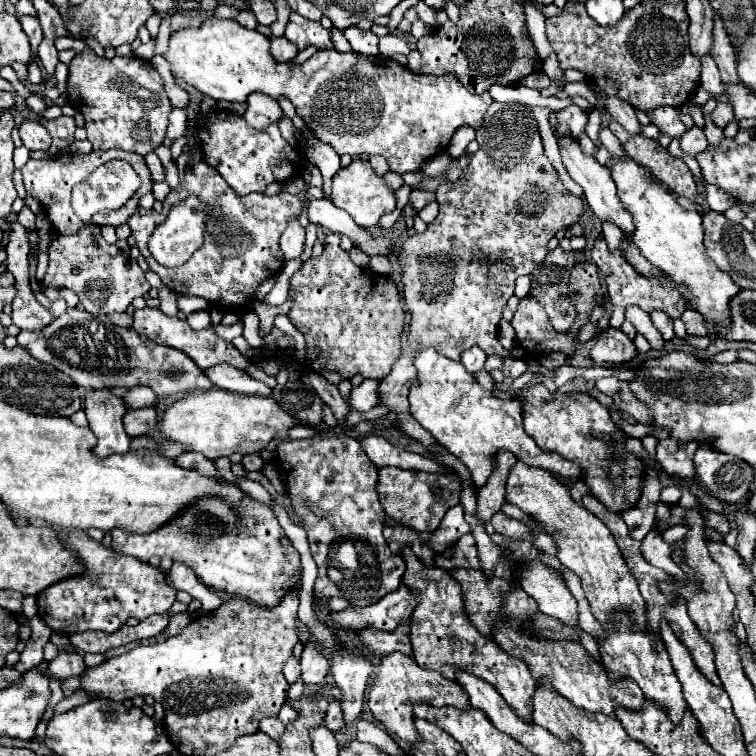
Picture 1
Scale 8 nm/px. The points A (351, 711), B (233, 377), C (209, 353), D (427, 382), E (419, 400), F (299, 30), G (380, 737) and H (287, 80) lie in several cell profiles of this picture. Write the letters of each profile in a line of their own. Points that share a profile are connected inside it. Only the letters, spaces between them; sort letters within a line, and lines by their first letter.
A
B
C
D E
F
G
H

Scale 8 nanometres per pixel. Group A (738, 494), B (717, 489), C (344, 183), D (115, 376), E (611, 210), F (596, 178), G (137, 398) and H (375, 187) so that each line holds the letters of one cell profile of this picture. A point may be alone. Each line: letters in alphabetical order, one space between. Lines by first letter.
A B
C H
D
E F
G

